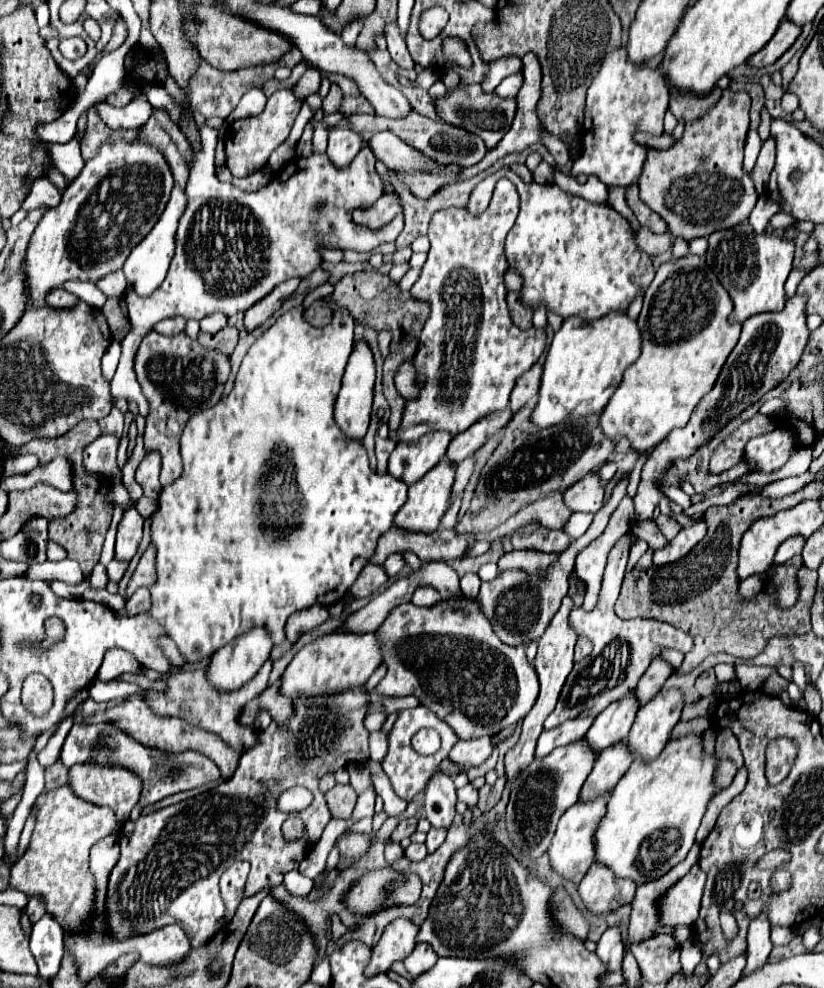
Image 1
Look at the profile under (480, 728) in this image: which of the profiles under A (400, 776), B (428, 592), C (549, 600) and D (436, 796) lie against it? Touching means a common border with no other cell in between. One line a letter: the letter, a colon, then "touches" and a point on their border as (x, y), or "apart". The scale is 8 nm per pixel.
A: touches (440, 719)
B: touches (424, 606)
C: touches (493, 628)
D: apart

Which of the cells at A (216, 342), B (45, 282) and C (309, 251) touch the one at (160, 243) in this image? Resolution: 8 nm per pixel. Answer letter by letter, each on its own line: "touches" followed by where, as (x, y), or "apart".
A: apart
B: touches (149, 230)
C: touches (171, 256)

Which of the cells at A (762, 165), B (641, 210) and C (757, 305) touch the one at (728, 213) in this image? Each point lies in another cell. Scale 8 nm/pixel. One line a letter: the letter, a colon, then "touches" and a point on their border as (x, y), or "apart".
A: touches (754, 184)
B: touches (650, 207)
C: touches (727, 228)

